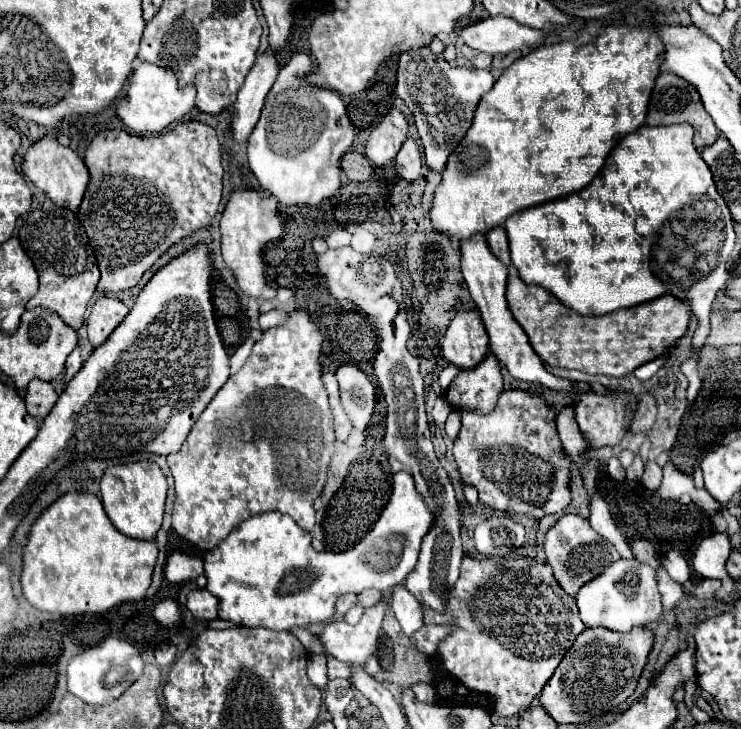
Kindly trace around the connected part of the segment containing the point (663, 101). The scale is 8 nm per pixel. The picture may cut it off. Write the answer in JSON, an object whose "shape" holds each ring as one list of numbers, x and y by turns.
{"shape":[[661,73,657,77,653,95,651,95,651,105,649,105,649,113,647,113,647,125,673,125,673,123,689,123,695,129,695,147,697,151,701,151,707,145,713,145,719,137,719,129,715,127,713,119,709,117,709,113,705,111,699,93,695,91,695,87,691,83,687,83,685,79,679,79,673,73]]}

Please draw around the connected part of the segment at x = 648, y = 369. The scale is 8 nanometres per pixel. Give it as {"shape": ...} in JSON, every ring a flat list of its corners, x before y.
{"shape":[[663,355,663,357,658,357,655,360,642,365,634,371,634,375,638,379,651,377,656,374,665,363,667,363,667,359,669,359,669,355]]}

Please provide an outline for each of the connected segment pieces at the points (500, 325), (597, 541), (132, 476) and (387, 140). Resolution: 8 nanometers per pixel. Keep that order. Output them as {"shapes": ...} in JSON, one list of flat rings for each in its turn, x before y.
{"shapes":[[[473,235,471,239,461,239,459,241,459,249,461,249,461,273,463,279,469,287,469,293,481,313,481,319,485,323,485,329,489,333,489,343,491,343,491,351,497,355,497,359,507,367,507,371,519,379,519,381,529,381,529,383,541,383,549,389,555,391,571,391,573,383,561,377,551,375,541,359,535,355,533,347,529,345,529,339,523,331,523,327,515,321,513,313,509,311,507,305,507,297,505,297,505,289,507,289,507,267,491,253,485,235]],[[565,515,563,519,559,519,549,529,547,541,545,541,545,555,547,555,545,561,553,567,555,577,559,579,561,587,571,597,577,595,577,591,581,589,583,583,587,583,589,579,597,577,615,559,619,559,619,553,613,547,613,543,609,543,605,537,601,537,597,531,593,531,593,527,589,525,589,521,583,519,583,517,579,517,579,515]],[[147,459,127,464,118,464,115,467,107,467,101,477,101,489,99,489,101,503,105,507,105,513,109,515,111,523,127,537,133,539,155,539,157,531,163,523,163,511,165,511,165,497,167,497,167,479,161,473,159,465]],[[393,107,371,133,365,145,365,157,371,163,391,163,407,139,407,129,405,115]]]}

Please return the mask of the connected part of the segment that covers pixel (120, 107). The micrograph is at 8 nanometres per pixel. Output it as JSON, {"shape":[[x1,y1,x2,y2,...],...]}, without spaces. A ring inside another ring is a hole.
{"shape":[[141,63,131,79,129,79,129,89,127,95,117,103,115,115,125,123,127,129,133,129,137,133,159,133,171,123,179,121,187,111,191,111,195,105,195,89,185,87,179,89,177,79,173,71,167,71,163,67,151,65,151,63]]}

